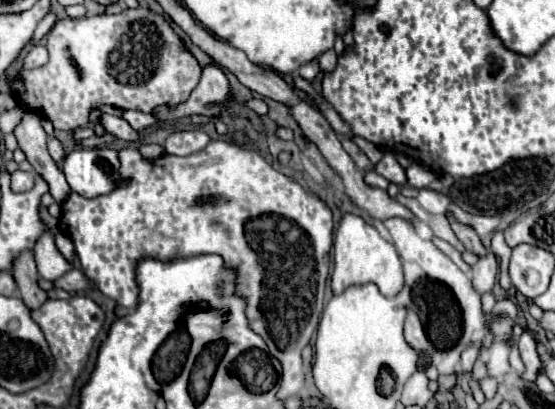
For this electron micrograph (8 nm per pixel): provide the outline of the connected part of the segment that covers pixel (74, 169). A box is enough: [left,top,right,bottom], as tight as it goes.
[61,149,119,199]

